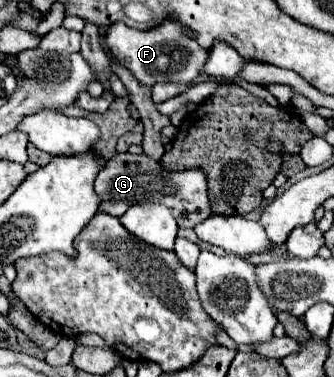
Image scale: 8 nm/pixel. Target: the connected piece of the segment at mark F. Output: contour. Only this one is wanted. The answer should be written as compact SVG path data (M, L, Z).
M165 17L161 23L151 27L149 31L131 29L125 23L113 23L107 29L107 45L111 53L143 83L155 85L159 81L171 83L191 83L203 73L203 65L209 59L209 49L197 43L195 33L187 33L187 27L181 25L173 17Z

